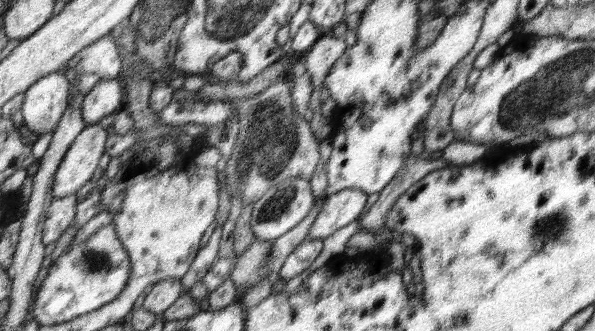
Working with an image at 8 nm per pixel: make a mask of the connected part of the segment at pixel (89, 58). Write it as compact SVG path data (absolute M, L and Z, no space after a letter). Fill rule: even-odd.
M109 34L88 46L68 66L83 75L99 74L104 79L117 79L123 73L124 61L119 45L115 44L113 35Z

